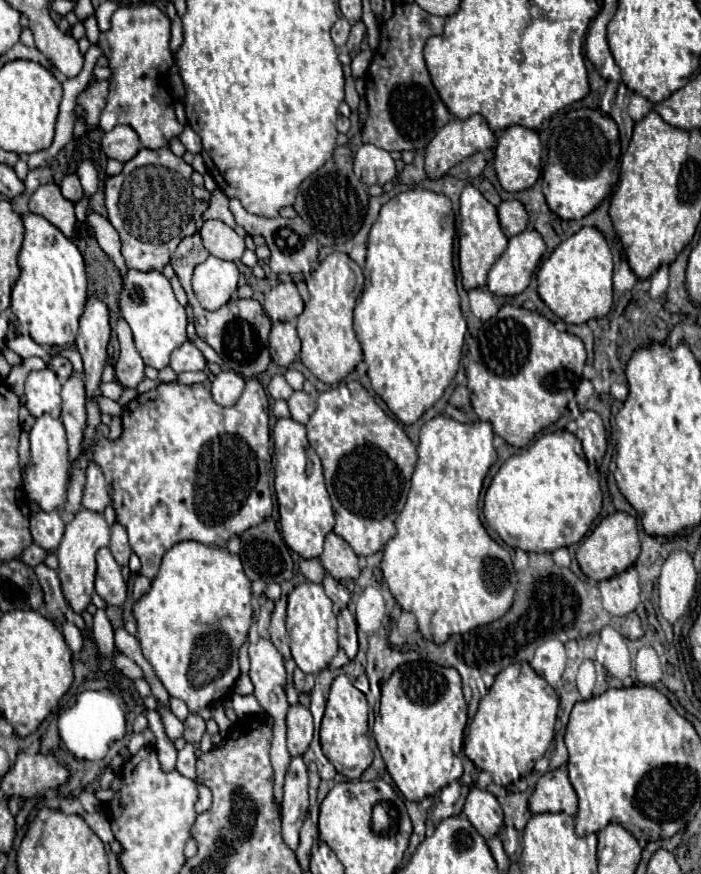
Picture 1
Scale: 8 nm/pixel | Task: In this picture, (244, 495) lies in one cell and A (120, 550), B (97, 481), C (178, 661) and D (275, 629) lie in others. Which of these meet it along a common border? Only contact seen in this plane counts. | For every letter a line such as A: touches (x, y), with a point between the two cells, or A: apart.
A: touches (127, 534)
B: touches (105, 478)
C: touches (182, 541)
D: apart

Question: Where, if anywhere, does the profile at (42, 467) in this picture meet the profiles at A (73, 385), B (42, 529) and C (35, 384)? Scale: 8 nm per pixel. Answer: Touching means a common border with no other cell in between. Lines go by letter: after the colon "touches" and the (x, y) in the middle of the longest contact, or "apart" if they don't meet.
A: touches (66, 439)
B: touches (49, 511)
C: touches (48, 414)

